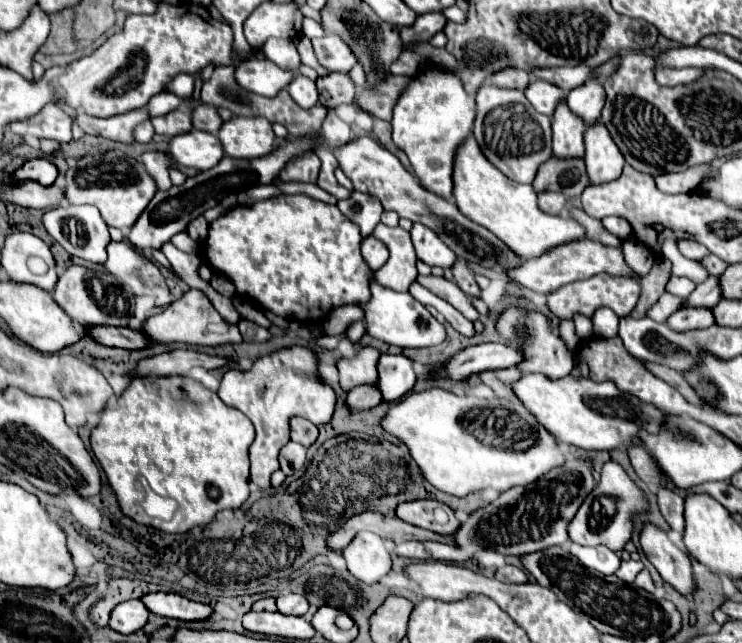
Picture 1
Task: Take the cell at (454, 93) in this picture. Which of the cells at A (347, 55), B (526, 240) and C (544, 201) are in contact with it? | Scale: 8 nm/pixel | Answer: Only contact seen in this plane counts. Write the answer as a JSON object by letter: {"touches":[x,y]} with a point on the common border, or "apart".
{"A":"apart","B":{"touches":[453,165]},"C":"apart"}

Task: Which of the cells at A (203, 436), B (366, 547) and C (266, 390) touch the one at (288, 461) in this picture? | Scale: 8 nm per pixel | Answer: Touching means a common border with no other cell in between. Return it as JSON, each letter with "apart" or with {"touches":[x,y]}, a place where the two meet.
{"A":"apart","B":"apart","C":{"touches":[279,452]}}

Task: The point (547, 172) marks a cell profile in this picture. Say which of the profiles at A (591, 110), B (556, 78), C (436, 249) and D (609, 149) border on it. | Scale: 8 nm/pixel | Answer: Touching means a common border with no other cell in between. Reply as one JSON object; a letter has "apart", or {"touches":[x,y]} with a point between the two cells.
{"A":"apart","B":"apart","C":"apart","D":{"touches":[586,169]}}

